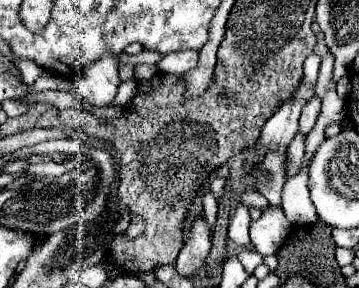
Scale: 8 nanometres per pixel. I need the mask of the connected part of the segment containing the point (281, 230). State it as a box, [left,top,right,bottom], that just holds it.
[251,207,291,255]

